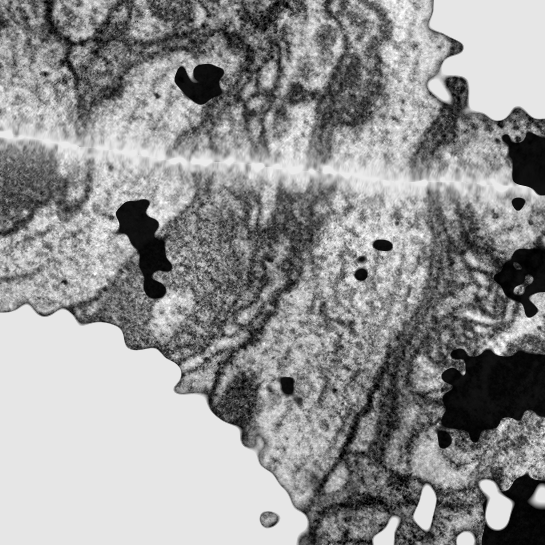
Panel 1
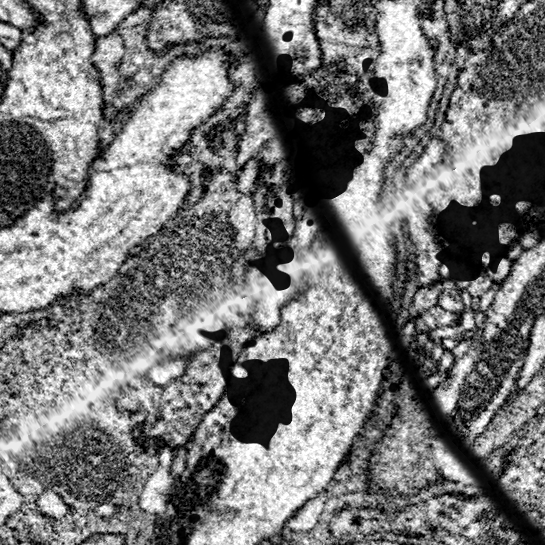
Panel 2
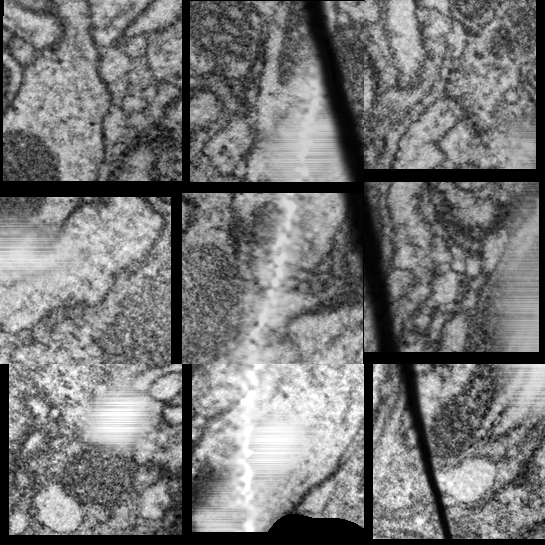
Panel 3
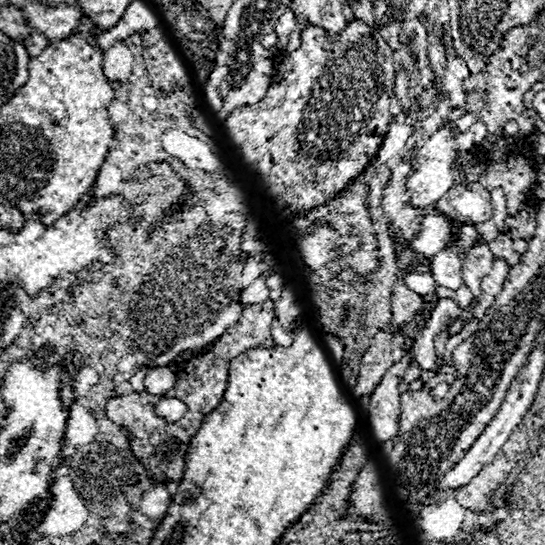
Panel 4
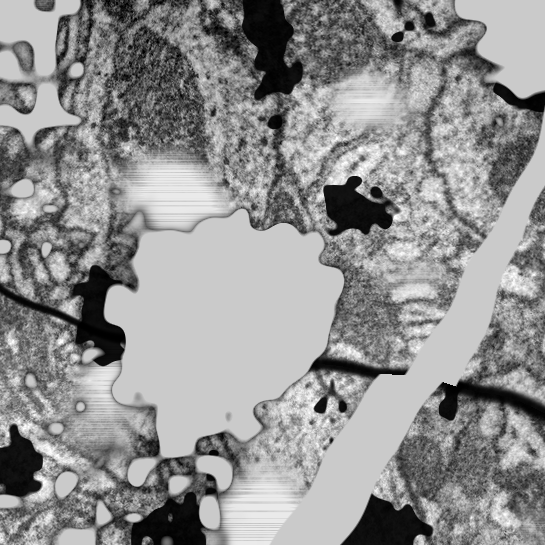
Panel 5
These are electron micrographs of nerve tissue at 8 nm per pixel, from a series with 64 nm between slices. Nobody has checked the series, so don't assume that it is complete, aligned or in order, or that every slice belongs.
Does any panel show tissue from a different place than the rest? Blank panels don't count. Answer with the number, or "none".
none

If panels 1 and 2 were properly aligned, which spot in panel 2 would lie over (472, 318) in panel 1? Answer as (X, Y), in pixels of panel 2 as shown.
(448, 325)

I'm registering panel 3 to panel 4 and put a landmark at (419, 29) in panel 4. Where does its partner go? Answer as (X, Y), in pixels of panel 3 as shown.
(409, 4)

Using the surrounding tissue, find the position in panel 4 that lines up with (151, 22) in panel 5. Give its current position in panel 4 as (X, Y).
(359, 30)

